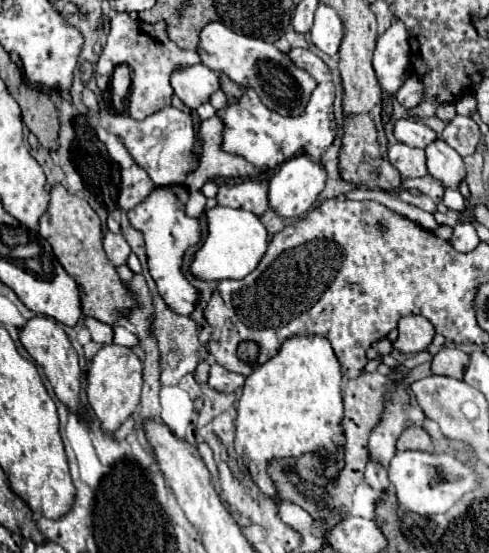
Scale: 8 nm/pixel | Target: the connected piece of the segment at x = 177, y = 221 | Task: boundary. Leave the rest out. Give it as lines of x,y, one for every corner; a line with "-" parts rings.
183,185
157,187
143,203
139,203
135,209
129,211
131,225
145,235
145,249
147,249
147,263
149,263
151,277
155,279
157,289
165,299
165,303
181,315
191,315
199,301
199,289
195,289
189,283
185,271
181,269
187,249
191,245
197,245
203,235
199,219
189,217
185,213
187,201
189,201
189,191

